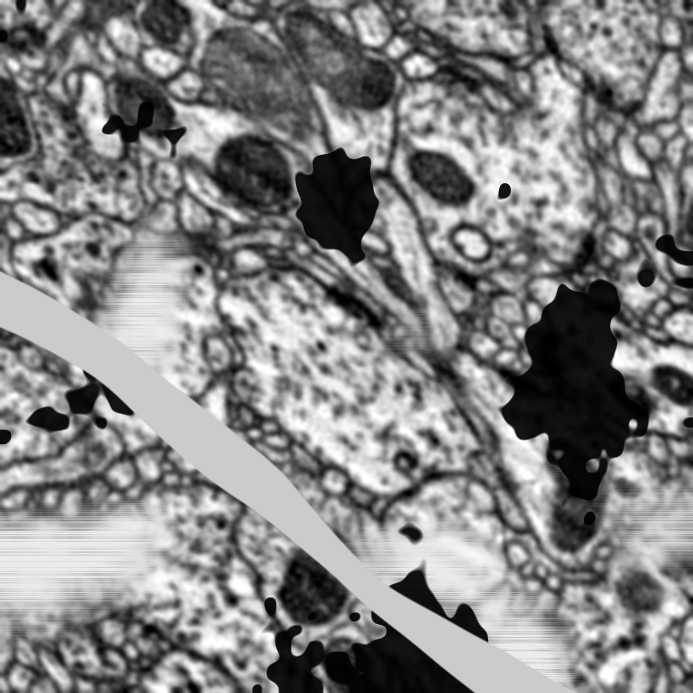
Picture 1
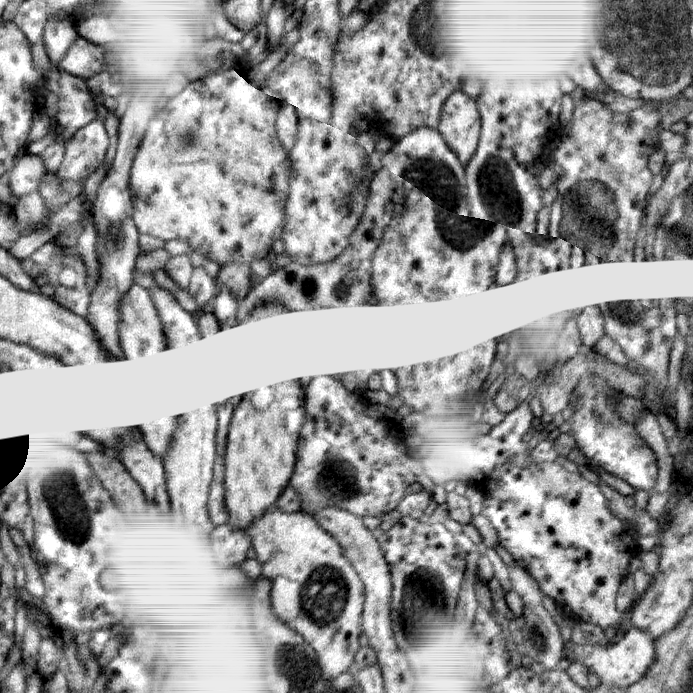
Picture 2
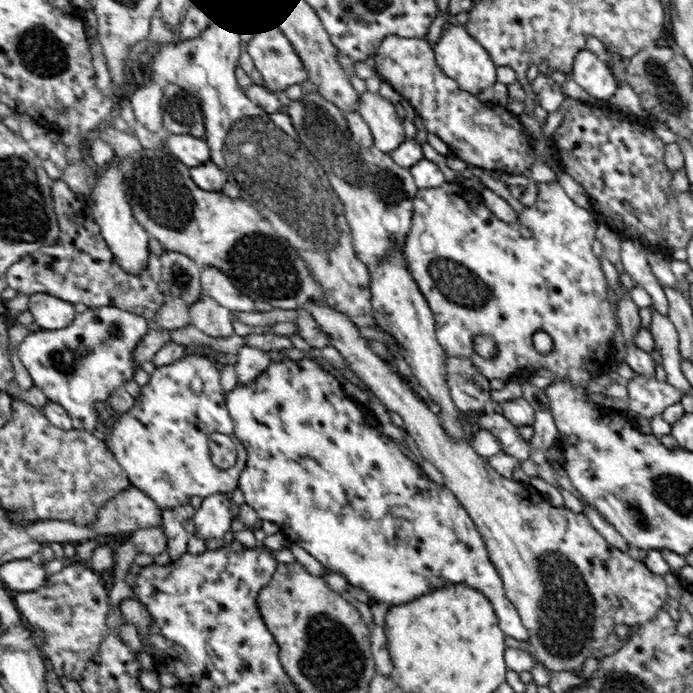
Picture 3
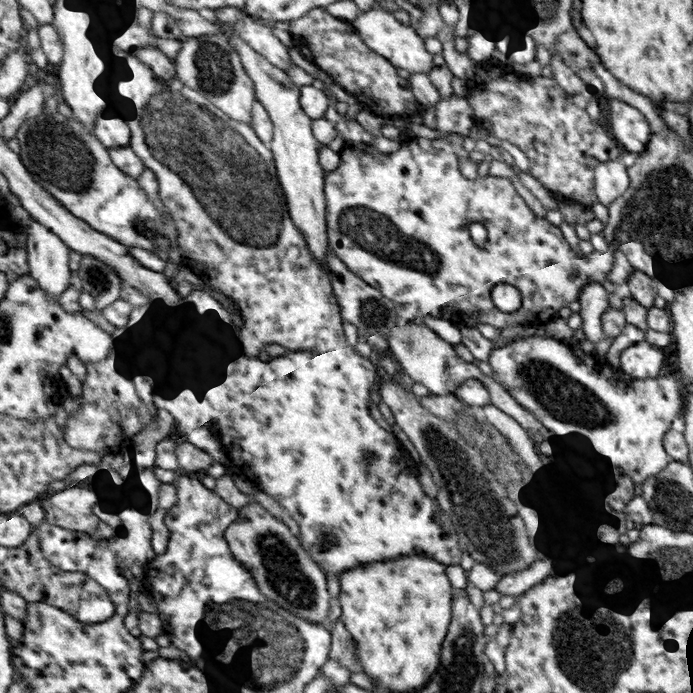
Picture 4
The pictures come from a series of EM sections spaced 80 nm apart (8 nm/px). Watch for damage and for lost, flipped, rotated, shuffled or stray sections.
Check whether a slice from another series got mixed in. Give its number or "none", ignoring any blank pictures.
2

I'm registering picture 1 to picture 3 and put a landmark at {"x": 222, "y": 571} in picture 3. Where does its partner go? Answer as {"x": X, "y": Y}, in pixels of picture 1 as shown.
{"x": 195, "y": 510}

